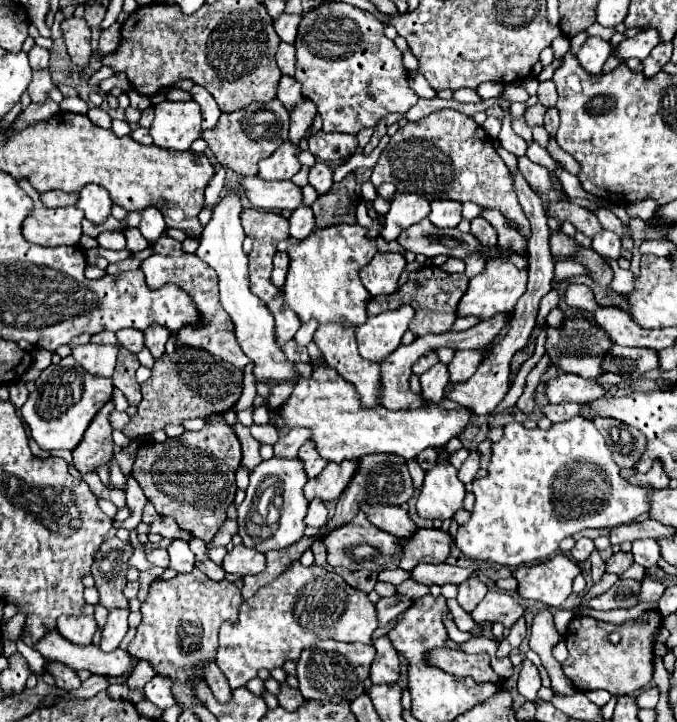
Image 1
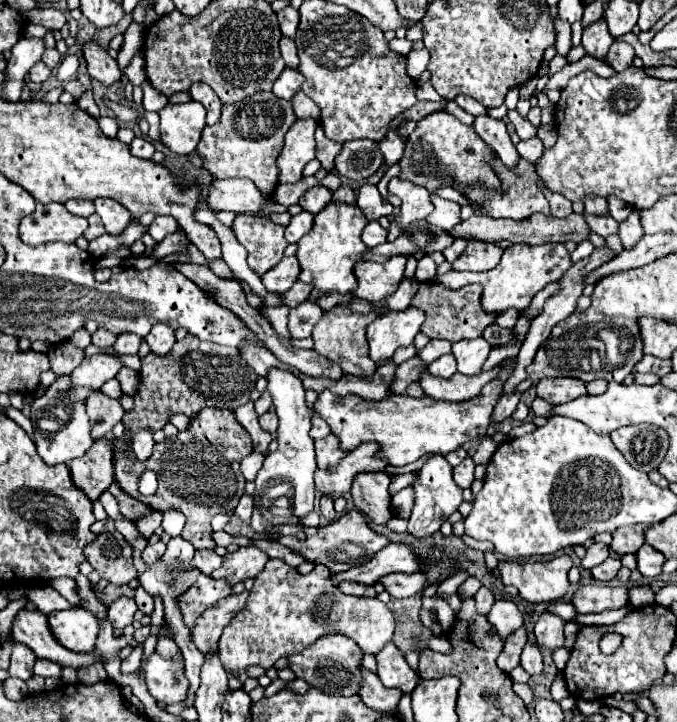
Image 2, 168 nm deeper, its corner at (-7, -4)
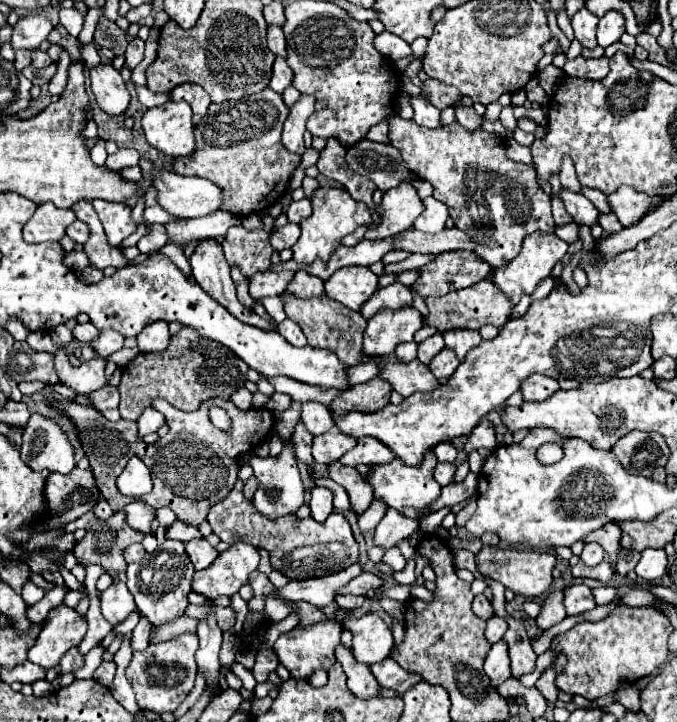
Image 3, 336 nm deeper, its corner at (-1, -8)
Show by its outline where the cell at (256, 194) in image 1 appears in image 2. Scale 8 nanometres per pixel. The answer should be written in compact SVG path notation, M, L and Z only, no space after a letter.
M228 178L228 180L212 180L206 204L210 210L232 210L240 214L256 214L264 202L272 200L270 196L262 196L258 188L248 178Z

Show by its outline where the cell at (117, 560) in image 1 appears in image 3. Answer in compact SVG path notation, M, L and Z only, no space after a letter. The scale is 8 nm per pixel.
M116 512L110 520L98 520L86 530L86 536L74 548L74 556L82 566L98 564L110 574L126 572L124 550L134 542L142 542L142 538L144 532L130 528L124 512Z

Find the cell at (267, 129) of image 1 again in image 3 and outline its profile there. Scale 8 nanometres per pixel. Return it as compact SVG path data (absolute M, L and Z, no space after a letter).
M264 88L258 94L244 96L242 100L228 100L226 104L210 104L208 114L204 116L202 124L194 128L196 134L196 148L190 156L182 156L174 160L174 172L182 176L202 176L218 184L226 190L226 204L222 210L234 214L234 216L248 216L258 210L270 208L274 202L278 202L288 186L292 170L300 164L300 154L294 156L292 152L286 152L280 142L282 124L288 116L288 108L282 102L282 96L276 94L270 88Z

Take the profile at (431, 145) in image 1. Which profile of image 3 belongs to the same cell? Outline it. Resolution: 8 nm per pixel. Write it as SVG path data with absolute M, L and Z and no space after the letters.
M416 96L410 100L412 108L414 108L414 122L418 126L424 128L442 128L442 120L440 120L440 110L434 108L424 96Z

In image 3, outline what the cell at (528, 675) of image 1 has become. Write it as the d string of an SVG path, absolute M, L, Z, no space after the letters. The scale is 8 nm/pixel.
M512 616L506 618L508 632L504 640L508 642L508 654L512 660L512 676L518 678L522 674L530 674L536 666L536 654L532 650L532 644L528 640L528 634L520 622L516 622Z

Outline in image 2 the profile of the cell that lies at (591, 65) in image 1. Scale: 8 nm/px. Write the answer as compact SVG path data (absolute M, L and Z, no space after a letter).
M598 20L590 26L586 26L582 32L582 46L586 48L586 54L590 54L598 60L602 60L606 56L612 42L614 42L614 38L608 34L604 20Z

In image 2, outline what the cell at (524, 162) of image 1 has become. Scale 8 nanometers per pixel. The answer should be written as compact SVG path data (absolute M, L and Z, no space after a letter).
M540 182L540 188L542 188L546 200L550 202L550 212L552 212L552 216L556 216L556 218L566 218L566 216L572 214L572 202L564 200L564 196L560 196L560 194L556 194L556 192L548 192L548 188L544 188L542 182Z

